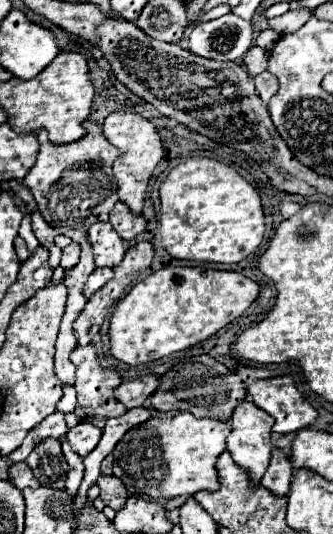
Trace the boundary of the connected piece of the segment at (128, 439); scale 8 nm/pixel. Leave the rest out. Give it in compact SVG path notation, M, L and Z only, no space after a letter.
M191 413L155 415L125 433L115 447L113 475L125 483L129 495L147 495L151 499L173 499L177 495L219 489L215 461L225 451L229 433L229 423L217 419L197 419Z

